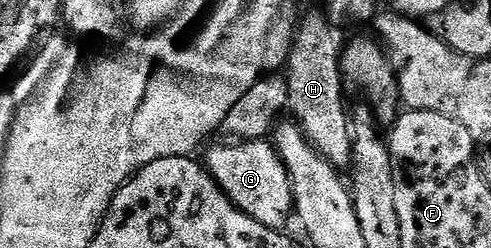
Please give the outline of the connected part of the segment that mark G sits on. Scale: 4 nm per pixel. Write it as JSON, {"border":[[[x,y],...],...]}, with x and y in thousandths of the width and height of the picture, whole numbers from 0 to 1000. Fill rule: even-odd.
{"border":[[[550,565],[489,569],[438,585],[422,617],[418,677],[450,754],[450,770],[507,883],[523,883],[550,923],[574,927],[585,887],[595,887],[601,806],[580,690],[580,657]]]}

